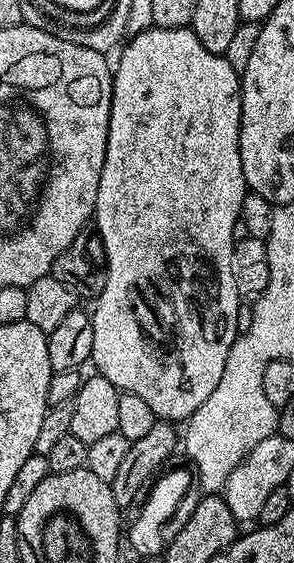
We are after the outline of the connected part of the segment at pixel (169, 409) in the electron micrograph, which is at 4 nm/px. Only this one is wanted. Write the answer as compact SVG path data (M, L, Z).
M189 27L148 29L139 35L129 37L120 53L121 58L115 61L113 69L113 98L107 131L107 151L103 163L103 175L99 179L99 195L95 210L95 229L105 244L107 268L103 274L97 306L91 309L95 327L91 365L94 365L97 368L94 370L100 376L106 377L118 391L139 395L139 399L143 399L160 420L185 423L192 413L199 411L199 407L207 403L207 395L211 395L211 391L219 387L219 379L223 379L223 367L227 367L227 355L239 336L236 316L239 315L239 305L243 300L231 273L231 257L235 223L241 219L241 208L247 192L243 179L243 163L239 155L241 79L228 59L220 53L207 51L207 47L199 43L199 39Z

